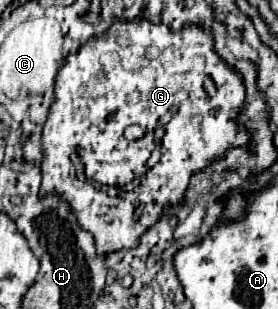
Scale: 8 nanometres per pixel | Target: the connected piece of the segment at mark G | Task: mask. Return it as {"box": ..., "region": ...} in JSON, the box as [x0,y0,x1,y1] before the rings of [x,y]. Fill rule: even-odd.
{"box":[41,21,249,253],"region":[[[115,21],[107,31],[107,39],[89,39],[75,55],[67,57],[57,75],[55,101],[43,127],[45,157],[41,195],[57,191],[69,201],[71,209],[77,213],[79,225],[95,235],[97,253],[135,247],[139,235],[159,219],[163,207],[183,199],[191,173],[205,169],[209,161],[219,159],[229,147],[249,143],[245,129],[231,121],[243,101],[245,89],[241,79],[217,53],[213,53],[213,39],[207,31],[189,25],[183,31],[173,33],[165,25],[153,25],[149,21]],[[159,123],[163,123],[165,129],[165,135],[161,137],[161,159],[155,167],[147,169],[147,159],[155,147],[153,133]],[[131,125],[145,129],[145,135],[129,141],[125,129]],[[131,181],[137,181],[139,185],[137,189],[127,191],[125,187]]]}

